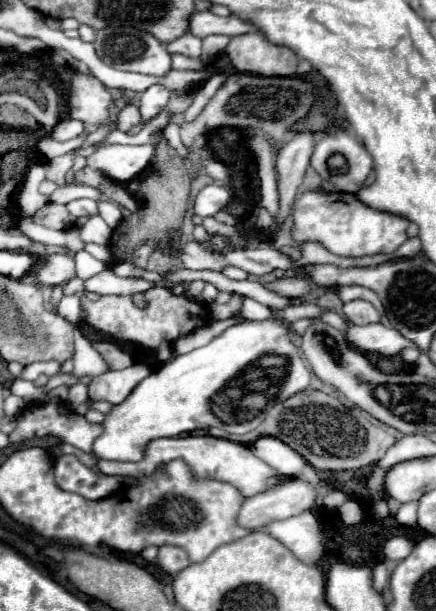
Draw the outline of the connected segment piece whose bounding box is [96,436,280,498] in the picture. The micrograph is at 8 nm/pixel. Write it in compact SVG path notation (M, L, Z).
M184 436L184 438L156 438L150 440L144 448L144 458L138 462L118 462L118 460L96 460L96 468L102 474L118 474L118 476L144 476L144 474L152 474L152 470L156 470L156 466L160 466L162 462L170 462L176 458L184 458L188 462L188 466L194 470L194 474L198 478L216 478L222 482L232 482L246 498L260 494L276 484L280 484L278 472L268 466L264 460L256 458L248 446L238 444L238 442L230 442L224 438L214 438L214 436Z

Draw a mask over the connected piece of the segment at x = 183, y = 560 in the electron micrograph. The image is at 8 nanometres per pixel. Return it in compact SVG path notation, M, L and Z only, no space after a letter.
M162 546L158 552L158 566L170 576L176 576L188 564L190 564L188 554L184 550L180 550L178 546Z

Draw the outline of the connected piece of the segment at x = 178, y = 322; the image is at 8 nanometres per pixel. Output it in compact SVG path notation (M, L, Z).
M152 288L144 292L144 306L138 306L134 302L134 296L102 296L100 300L92 302L86 296L80 298L80 306L86 312L86 322L90 326L94 326L96 330L104 332L104 334L112 334L120 340L128 340L128 342L136 342L142 344L150 350L156 350L160 346L162 340L178 340L190 332L194 332L196 328L206 324L206 308L204 304L188 298L186 294L172 294L168 288Z

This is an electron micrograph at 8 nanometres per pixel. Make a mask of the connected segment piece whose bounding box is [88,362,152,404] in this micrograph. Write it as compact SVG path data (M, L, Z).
M134 362L124 370L110 370L102 376L96 376L88 388L92 400L108 400L112 404L122 404L128 394L150 374L150 366L144 362Z

